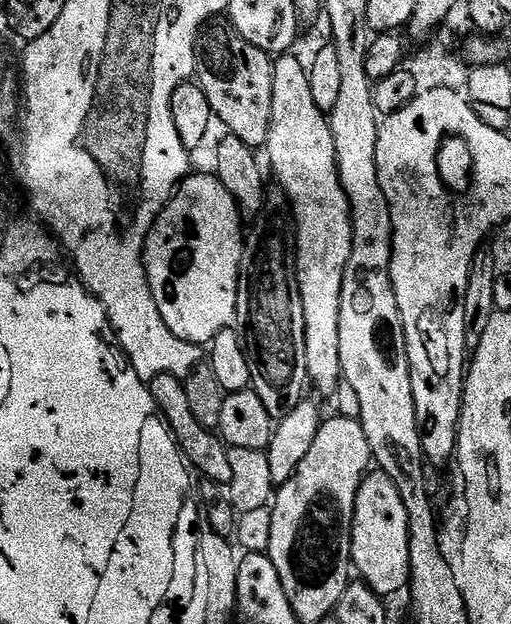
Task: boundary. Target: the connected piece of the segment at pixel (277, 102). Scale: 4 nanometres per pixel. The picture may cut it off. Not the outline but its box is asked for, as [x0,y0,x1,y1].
[264,54,352,396]

